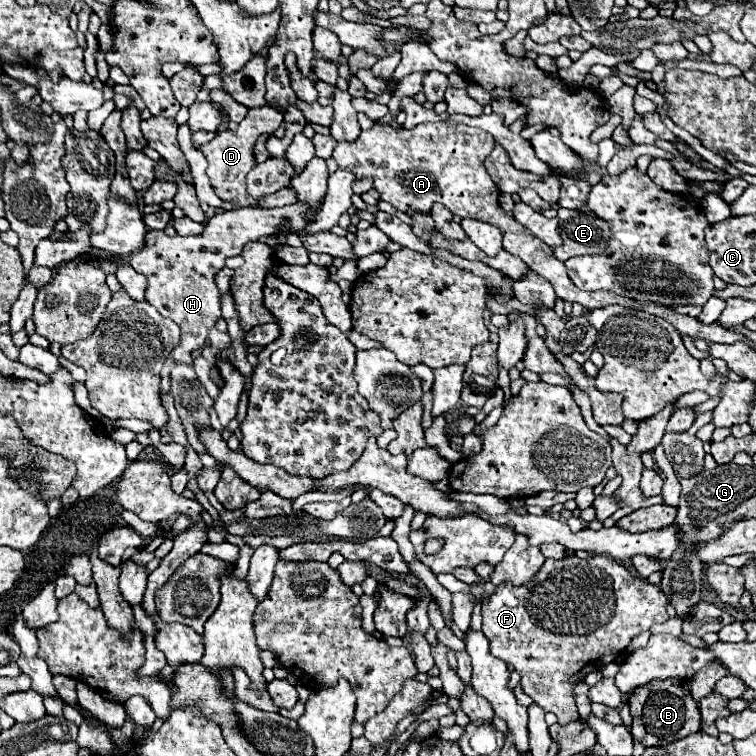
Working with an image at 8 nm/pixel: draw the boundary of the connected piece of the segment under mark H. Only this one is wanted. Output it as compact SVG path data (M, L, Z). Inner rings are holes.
M291 204L283 208L237 208L215 214L205 224L205 232L201 236L167 236L163 230L151 230L147 234L147 246L133 252L129 264L147 276L147 302L153 304L161 316L171 318L181 328L181 342L177 348L173 348L161 370L161 394L169 394L171 366L193 366L191 352L205 346L209 330L221 318L215 274L225 266L225 258L241 254L243 246L251 240L277 234L283 218L291 220L291 232L299 232L305 226L303 212L303 204Z

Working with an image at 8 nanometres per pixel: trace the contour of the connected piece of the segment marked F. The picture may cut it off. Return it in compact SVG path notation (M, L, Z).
M565 556L561 560L545 560L541 572L521 588L513 584L499 584L495 594L483 602L483 634L491 642L493 656L505 660L521 674L521 688L533 698L545 712L553 712L559 724L579 720L573 688L579 680L585 680L589 672L601 670L605 664L615 662L625 652L633 636L649 630L655 622L665 622L667 596L659 586L647 580L635 578L607 556L589 556L585 560L577 556Z

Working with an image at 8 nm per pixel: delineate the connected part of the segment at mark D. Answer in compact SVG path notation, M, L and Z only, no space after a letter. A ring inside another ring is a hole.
M267 104L261 106L261 108L251 108L247 112L247 116L239 122L237 130L221 130L221 132L215 134L213 142L197 146L205 154L205 158L209 162L207 176L211 180L211 186L213 186L215 194L221 200L235 202L237 206L257 206L257 200L249 198L247 196L247 188L245 188L245 176L255 166L253 144L255 144L255 140L257 140L259 134L275 132L281 126L281 120L283 120L281 112L275 110L275 108L271 108L271 106L267 106Z

